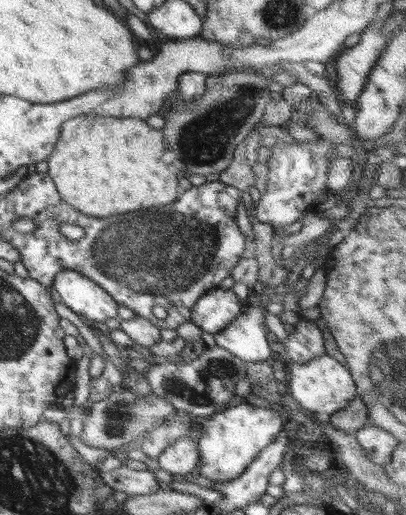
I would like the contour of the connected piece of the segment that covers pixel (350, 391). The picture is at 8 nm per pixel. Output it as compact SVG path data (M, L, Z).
M328 355L317 356L304 364L294 363L290 370L290 379L290 395L310 412L332 415L348 407L357 396L357 389L347 366Z

